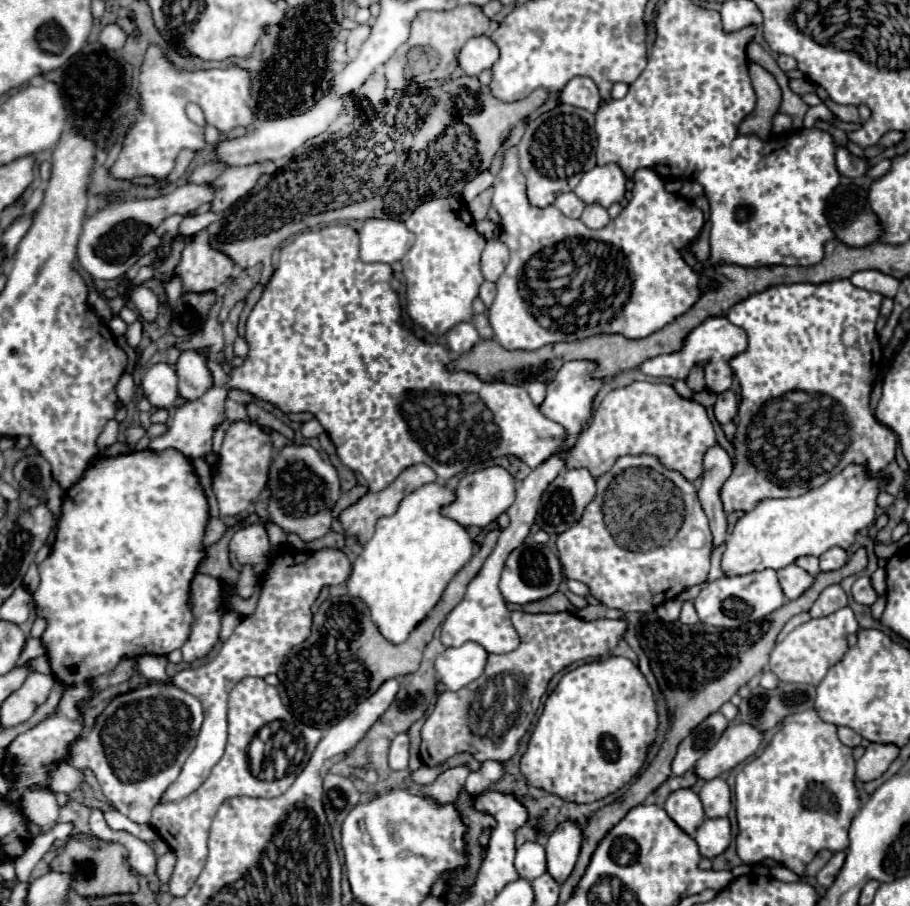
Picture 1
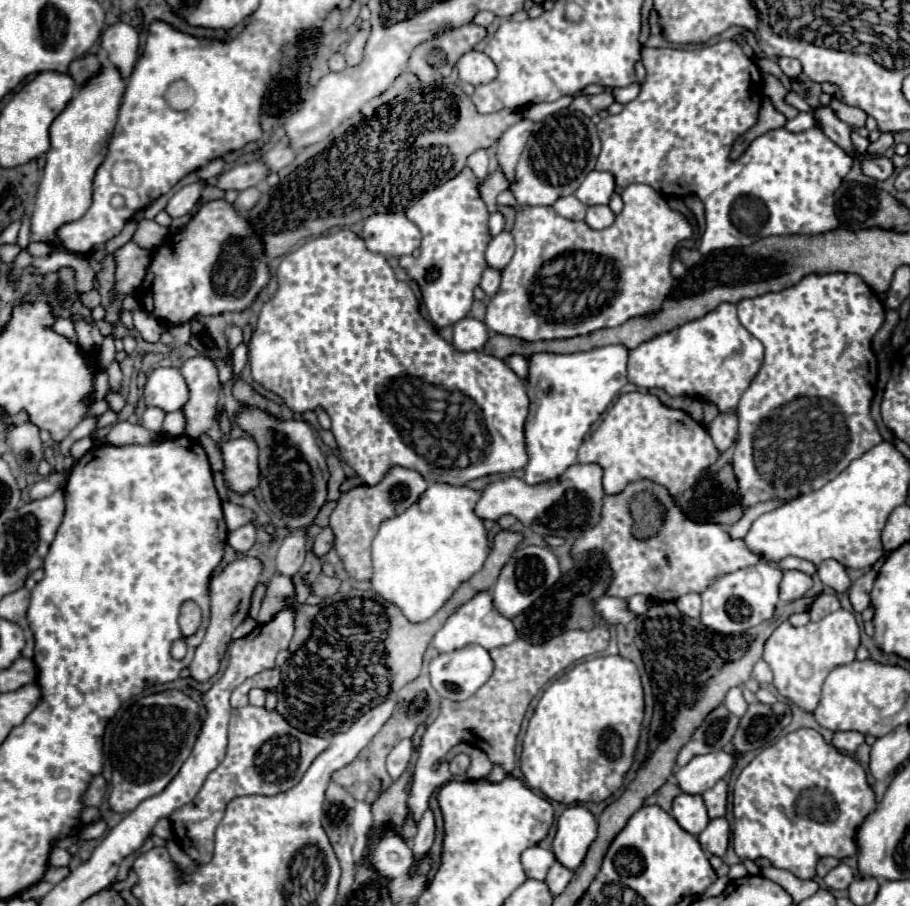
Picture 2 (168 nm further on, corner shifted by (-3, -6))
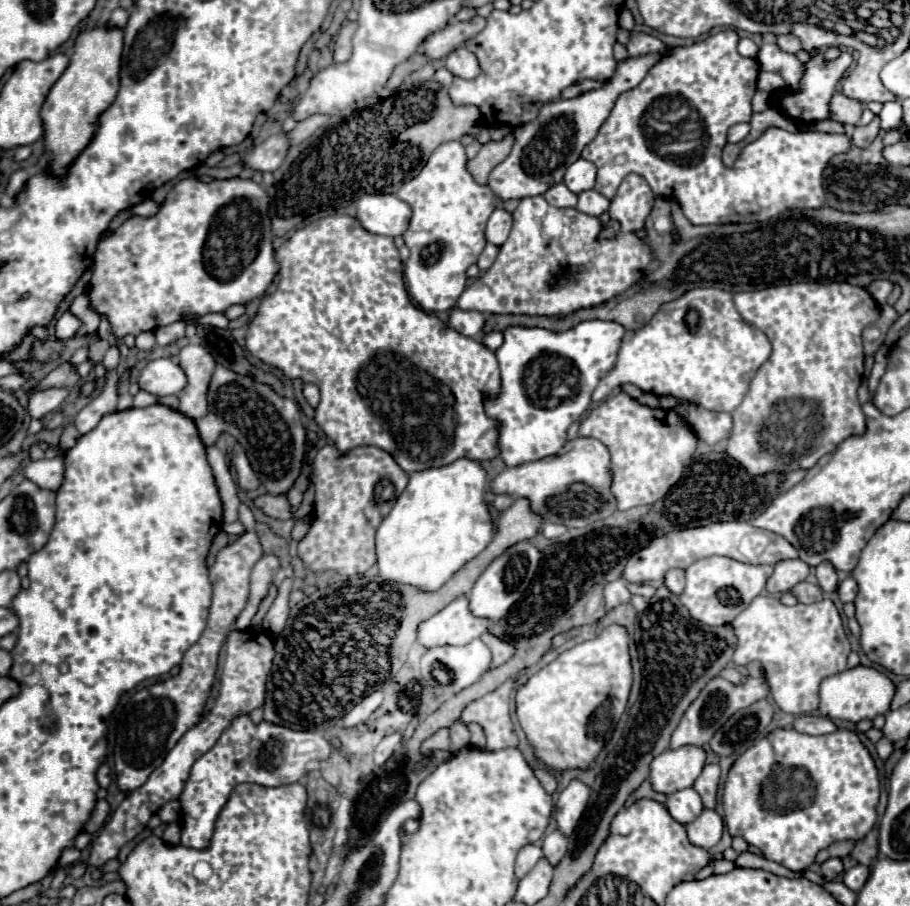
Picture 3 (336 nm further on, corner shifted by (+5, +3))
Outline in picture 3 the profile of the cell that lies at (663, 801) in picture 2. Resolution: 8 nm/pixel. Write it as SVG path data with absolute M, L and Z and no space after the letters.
M645 780L631 796L629 796L629 802L627 804L631 804L631 802L637 802L637 800L641 800L641 798L651 798L651 800L655 800L655 802L665 802L667 800L667 796L665 794L659 794L659 792L655 792L653 790L653 786L651 786L651 782L649 780Z

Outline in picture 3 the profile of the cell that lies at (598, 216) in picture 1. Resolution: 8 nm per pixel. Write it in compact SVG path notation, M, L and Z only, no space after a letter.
M587 190L579 194L579 202L577 202L577 210L589 216L601 216L609 210L609 200L603 198L599 192L595 190Z

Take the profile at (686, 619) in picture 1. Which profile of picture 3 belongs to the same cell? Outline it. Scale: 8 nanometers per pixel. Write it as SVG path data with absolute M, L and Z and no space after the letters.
M671 570L671 574L667 574L665 578L665 586L673 592L673 594L681 594L685 588L685 572L683 570Z

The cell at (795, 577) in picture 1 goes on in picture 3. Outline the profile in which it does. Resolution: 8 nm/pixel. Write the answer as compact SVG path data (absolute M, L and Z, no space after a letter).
M783 560L775 564L771 578L767 580L769 594L789 592L795 584L803 582L809 576L809 566L803 560Z

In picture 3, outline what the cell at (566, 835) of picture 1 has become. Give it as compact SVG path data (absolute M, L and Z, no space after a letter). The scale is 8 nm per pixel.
M573 780L559 796L557 804L555 804L555 820L557 820L557 830L563 836L571 836L585 806L589 800L589 788L579 782Z

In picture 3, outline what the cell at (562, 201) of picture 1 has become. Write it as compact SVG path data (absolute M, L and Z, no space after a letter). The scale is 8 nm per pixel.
M565 184L551 186L543 196L555 208L575 208L577 206L577 196Z

